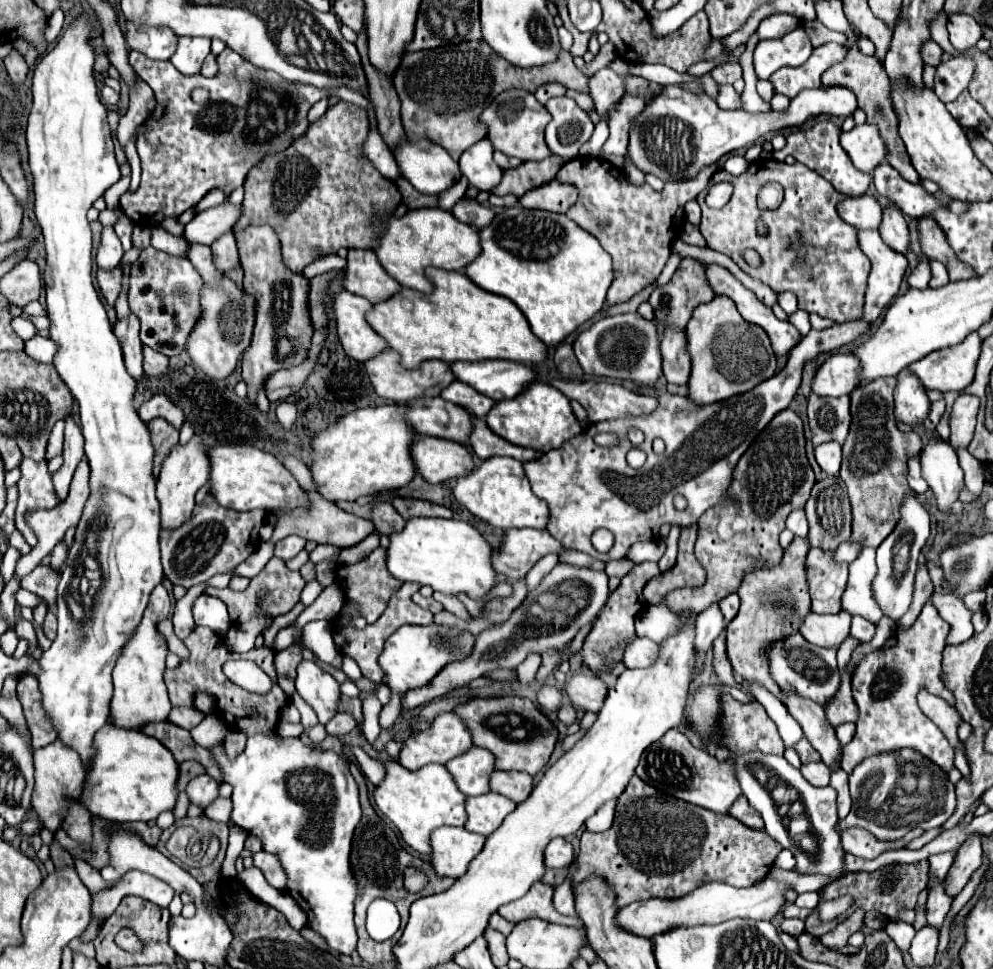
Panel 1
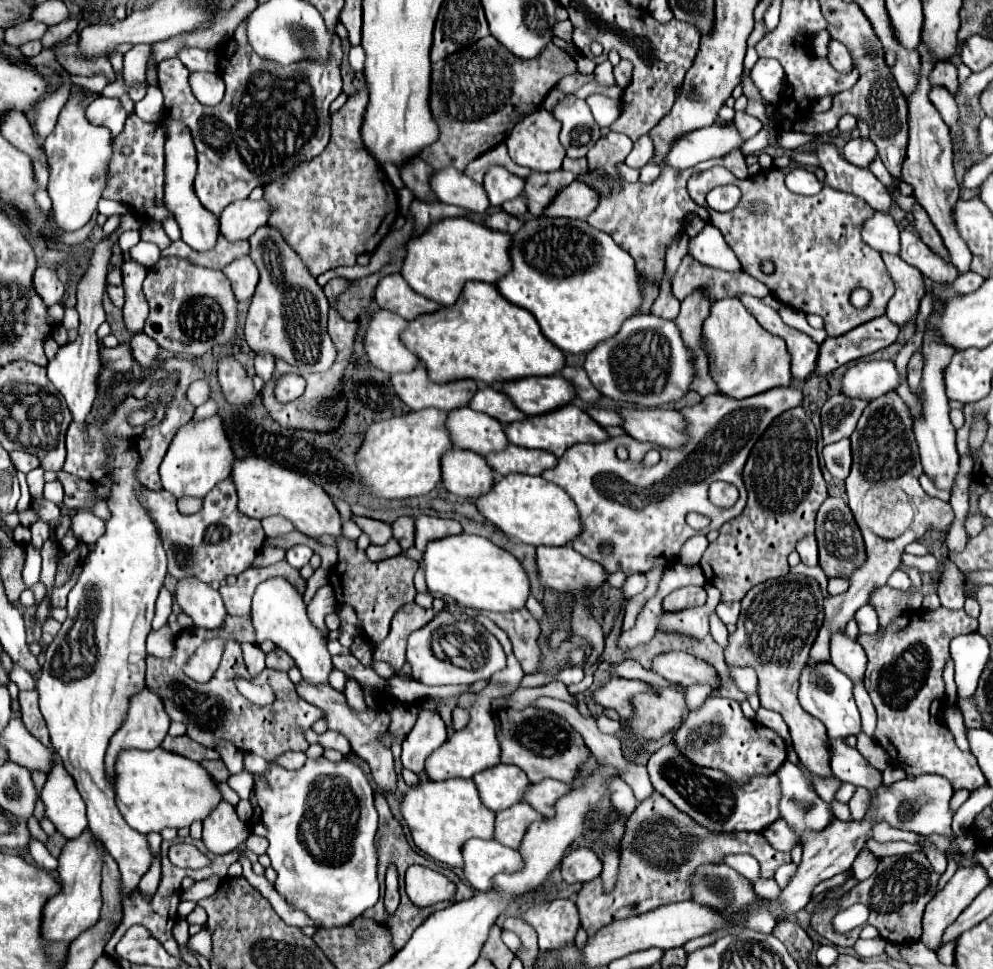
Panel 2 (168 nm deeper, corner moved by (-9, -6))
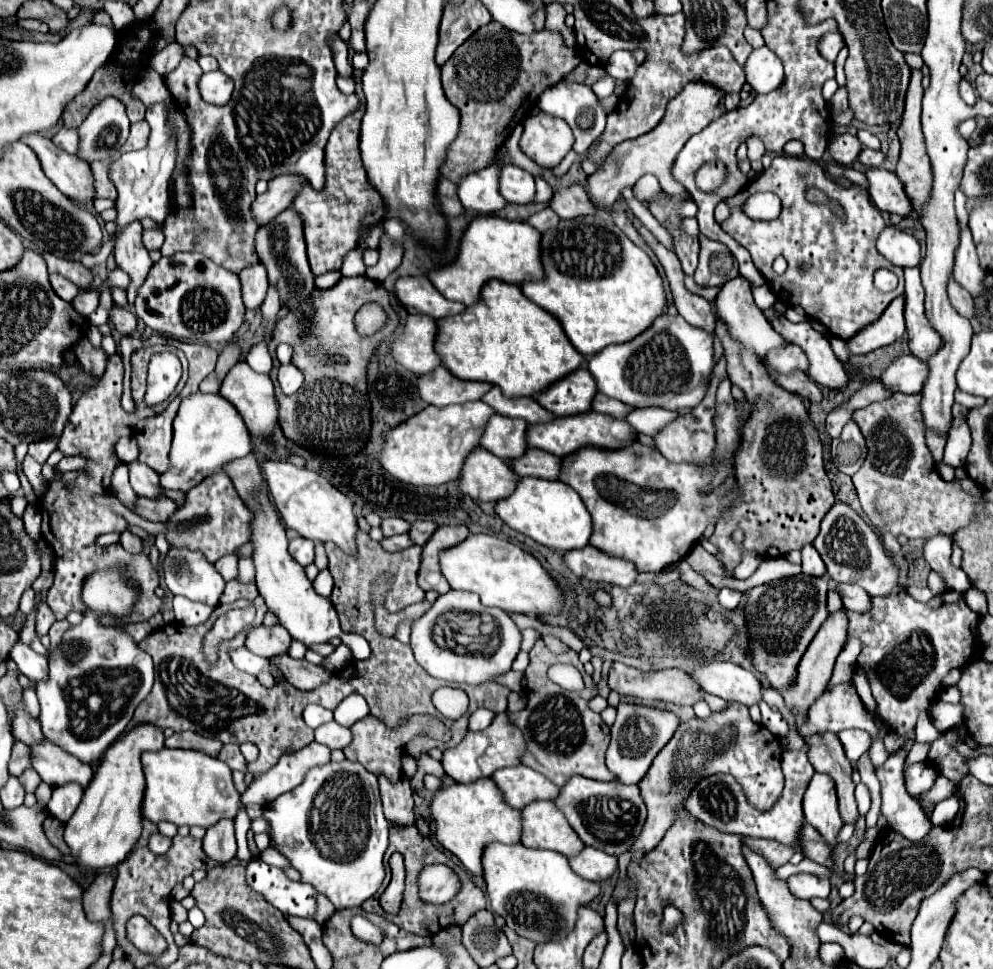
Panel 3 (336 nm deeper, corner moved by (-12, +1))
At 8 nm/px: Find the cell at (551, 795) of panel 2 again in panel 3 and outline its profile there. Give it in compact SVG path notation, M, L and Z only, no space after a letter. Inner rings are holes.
M571 776L565 786L561 786L559 796L553 802L587 846L603 850L611 856L619 856L631 848L647 818L647 808L641 800L639 788L617 784L617 780L599 782L585 776Z

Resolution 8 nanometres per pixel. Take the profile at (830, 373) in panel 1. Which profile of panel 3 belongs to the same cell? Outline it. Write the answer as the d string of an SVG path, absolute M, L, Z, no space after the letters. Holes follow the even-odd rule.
M903 354L883 370L879 380L891 392L919 394L925 382L925 362L917 360L913 354Z

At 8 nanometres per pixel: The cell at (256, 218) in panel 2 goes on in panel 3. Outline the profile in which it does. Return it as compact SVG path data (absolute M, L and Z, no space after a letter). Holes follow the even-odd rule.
M277 176L277 178L269 180L269 190L265 194L257 196L251 204L253 222L257 226L265 226L279 212L287 210L303 182L307 182L303 176Z

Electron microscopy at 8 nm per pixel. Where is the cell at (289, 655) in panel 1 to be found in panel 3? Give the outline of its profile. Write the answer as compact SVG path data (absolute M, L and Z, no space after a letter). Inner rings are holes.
M275 624L273 628L251 628L249 636L245 640L245 646L263 658L273 658L273 656L281 656L289 652L291 646L291 636L289 632L285 632L285 628L281 628L279 624Z

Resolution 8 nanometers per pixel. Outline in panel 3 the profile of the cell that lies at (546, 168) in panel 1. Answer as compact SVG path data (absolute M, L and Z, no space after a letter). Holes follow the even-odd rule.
M569 184L553 188L553 198L549 208L559 218L573 218L573 216L587 216L595 212L595 206L589 202L587 192L581 184Z

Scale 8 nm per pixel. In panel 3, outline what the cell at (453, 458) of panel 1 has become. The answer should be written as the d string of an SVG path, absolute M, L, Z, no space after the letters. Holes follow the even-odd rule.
M475 448L469 458L465 458L459 490L479 502L497 502L507 498L517 484L517 476L509 472L509 464L485 448Z

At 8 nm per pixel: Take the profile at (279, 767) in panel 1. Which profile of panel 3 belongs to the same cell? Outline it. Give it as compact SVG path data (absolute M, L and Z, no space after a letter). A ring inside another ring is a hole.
M343 760L311 768L301 786L263 808L263 818L271 826L273 846L301 874L301 882L313 884L337 910L361 906L381 888L389 824L379 806L377 776L361 764Z

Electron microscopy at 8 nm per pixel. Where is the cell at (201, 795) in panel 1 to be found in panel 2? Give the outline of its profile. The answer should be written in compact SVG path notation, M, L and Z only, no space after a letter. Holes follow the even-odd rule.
M222 801L204 821L202 841L206 849L214 855L226 855L242 845L248 839L248 827L236 815L236 809Z

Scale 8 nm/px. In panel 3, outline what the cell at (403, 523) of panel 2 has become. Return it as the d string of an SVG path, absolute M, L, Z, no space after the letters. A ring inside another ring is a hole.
M415 520L415 522L411 524L411 530L409 530L411 542L423 546L425 540L429 540L429 536L433 534L433 528L437 528L435 522L429 522L429 520Z

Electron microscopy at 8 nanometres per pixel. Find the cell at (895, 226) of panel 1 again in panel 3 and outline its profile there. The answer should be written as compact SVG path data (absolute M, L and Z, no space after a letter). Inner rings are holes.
M949 278L947 292L949 292L949 300L951 300L953 308L955 308L961 316L973 318L973 316L977 314L977 310L975 310L975 306L973 306L971 294L969 294L965 288L961 288L961 284L957 284L955 278Z

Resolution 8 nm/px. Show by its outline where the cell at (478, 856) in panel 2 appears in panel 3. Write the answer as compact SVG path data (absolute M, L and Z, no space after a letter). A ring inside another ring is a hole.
M491 842L483 850L483 880L487 884L487 896L491 900L491 906L497 914L501 914L507 920L507 926L519 932L521 936L539 942L545 940L557 940L561 936L567 936L567 932L573 928L577 920L577 908L585 902L591 902L599 896L601 888L597 882L589 882L579 878L571 868L565 856L553 852L553 850L535 850L525 848L523 844L501 844Z

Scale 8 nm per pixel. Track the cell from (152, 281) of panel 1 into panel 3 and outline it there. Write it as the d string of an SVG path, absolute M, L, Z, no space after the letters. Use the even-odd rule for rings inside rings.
M175 252L173 256L163 256L157 264L153 264L141 292L137 294L135 312L149 328L163 336L199 344L227 344L235 338L235 332L243 324L245 306L241 300L241 284L237 274L213 264L199 252Z

